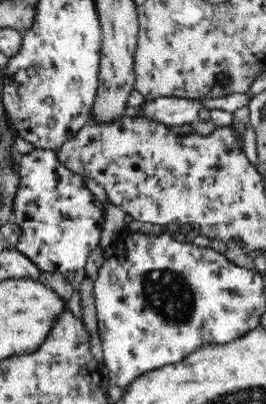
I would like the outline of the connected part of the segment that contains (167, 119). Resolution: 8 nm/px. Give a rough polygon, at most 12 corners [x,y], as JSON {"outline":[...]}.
{"outline":[[159,97],[142,116],[167,126],[192,124],[203,98]]}

